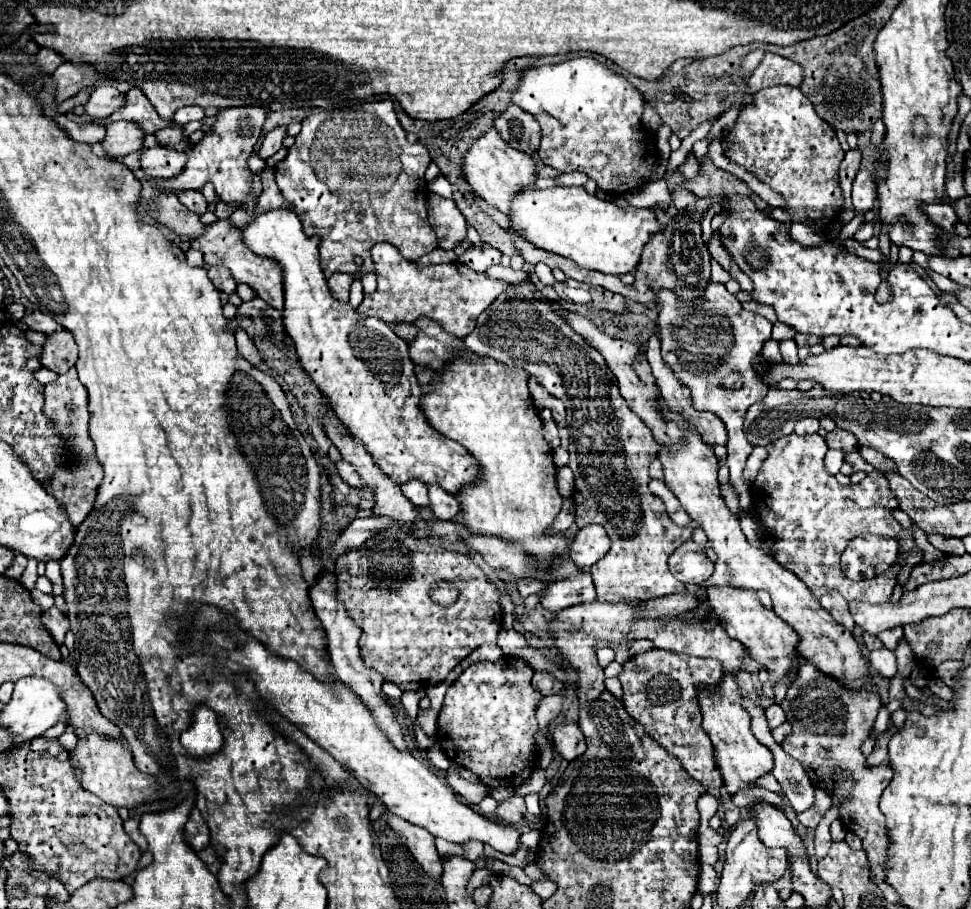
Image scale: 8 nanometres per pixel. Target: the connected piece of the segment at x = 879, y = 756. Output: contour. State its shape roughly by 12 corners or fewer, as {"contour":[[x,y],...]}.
{"contour":[[894,726],[882,734],[880,746],[866,758],[868,766],[880,766],[888,760],[888,738]]}

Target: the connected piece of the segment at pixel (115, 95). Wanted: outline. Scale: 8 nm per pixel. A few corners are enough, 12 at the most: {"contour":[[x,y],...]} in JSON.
{"contour":[[98,86],[84,108],[88,116],[110,116],[124,104],[114,86]]}

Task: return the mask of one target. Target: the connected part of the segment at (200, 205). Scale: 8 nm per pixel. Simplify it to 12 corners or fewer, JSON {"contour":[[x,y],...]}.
{"contour":[[182,190],[178,198],[188,210],[204,214],[208,202],[198,190]]}

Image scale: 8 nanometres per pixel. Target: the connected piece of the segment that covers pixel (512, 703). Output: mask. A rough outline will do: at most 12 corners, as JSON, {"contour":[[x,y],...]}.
{"contour":[[519,658],[450,684],[436,740],[490,788],[538,766],[542,694]]}

